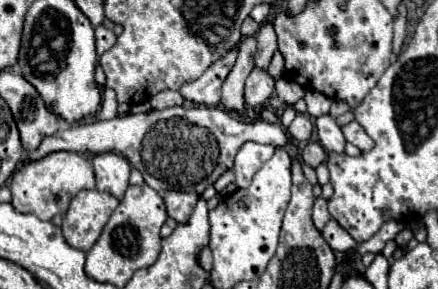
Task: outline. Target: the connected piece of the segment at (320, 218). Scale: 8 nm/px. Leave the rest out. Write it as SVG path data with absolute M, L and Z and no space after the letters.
M316 199L314 203L314 213L312 213L312 221L314 221L314 227L320 231L328 221L330 221L330 213L328 213L328 205L326 205L326 199Z

